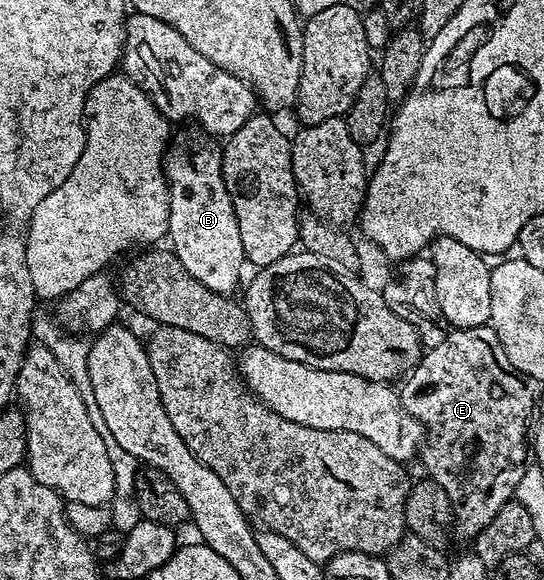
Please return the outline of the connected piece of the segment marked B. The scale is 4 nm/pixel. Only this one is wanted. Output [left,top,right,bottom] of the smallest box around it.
[165,134,245,296]

